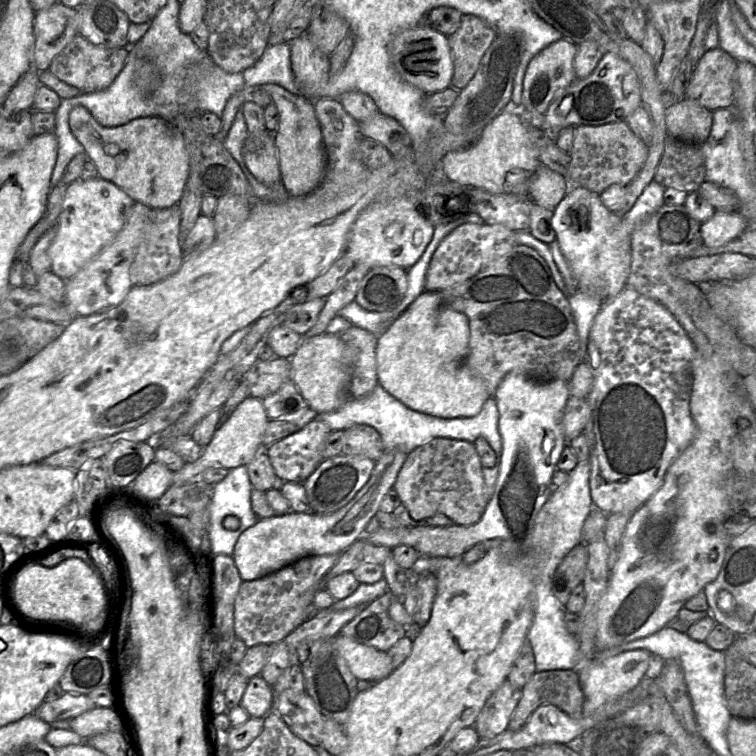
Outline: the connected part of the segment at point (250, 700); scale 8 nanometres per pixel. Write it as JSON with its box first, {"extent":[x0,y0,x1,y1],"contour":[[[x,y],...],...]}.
{"extent":[240,675,275,718],"contour":[[[259,675],[250,678],[240,706],[246,710],[250,718],[264,718],[275,707],[273,687]]]}

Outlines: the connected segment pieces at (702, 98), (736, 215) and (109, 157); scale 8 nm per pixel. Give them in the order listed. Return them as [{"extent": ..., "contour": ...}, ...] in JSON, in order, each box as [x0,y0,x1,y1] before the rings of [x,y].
[{"extent":[684,46,737,111],"contour":[[[719,46],[707,50],[693,70],[684,98],[695,100],[712,111],[732,107],[734,103],[734,74],[737,62],[735,58]]]},{"extent":[701,211,748,248],"contour":[[[739,211],[720,212],[702,223],[701,236],[703,244],[710,248],[717,248],[736,239],[748,230],[748,222]]]},{"extent":[69,106,189,209],"contour":[[[79,106],[71,110],[69,124],[102,179],[121,188],[135,202],[152,209],[166,209],[177,205],[189,178],[189,155],[182,133],[172,123],[159,117],[147,117],[132,120],[119,127],[103,127],[87,109]]]}]

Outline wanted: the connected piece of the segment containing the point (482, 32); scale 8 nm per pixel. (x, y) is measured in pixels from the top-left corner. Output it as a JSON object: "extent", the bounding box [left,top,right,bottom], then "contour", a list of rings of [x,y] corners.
{"extent":[448,14,497,91],"contour":[[[463,14],[459,28],[448,36],[454,63],[452,87],[460,91],[468,85],[497,34],[482,18]]]}

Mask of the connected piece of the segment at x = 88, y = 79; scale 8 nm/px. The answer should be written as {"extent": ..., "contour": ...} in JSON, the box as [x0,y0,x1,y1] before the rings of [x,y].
{"extent":[50,35,128,93],"contour":[[[77,35],[52,61],[50,72],[64,83],[80,89],[84,93],[108,88],[126,65],[128,51],[125,48],[114,50],[96,45]]]}

